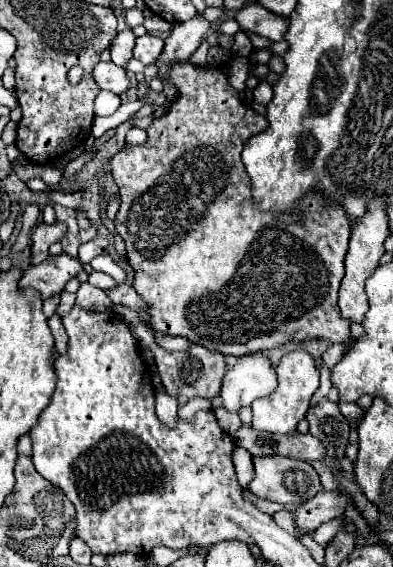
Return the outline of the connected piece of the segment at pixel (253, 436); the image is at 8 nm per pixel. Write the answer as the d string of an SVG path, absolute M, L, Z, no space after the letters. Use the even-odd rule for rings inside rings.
M243 425L237 429L233 439L253 457L283 455L299 461L317 461L325 455L325 447L315 437L299 431L293 431L293 435L269 435Z

